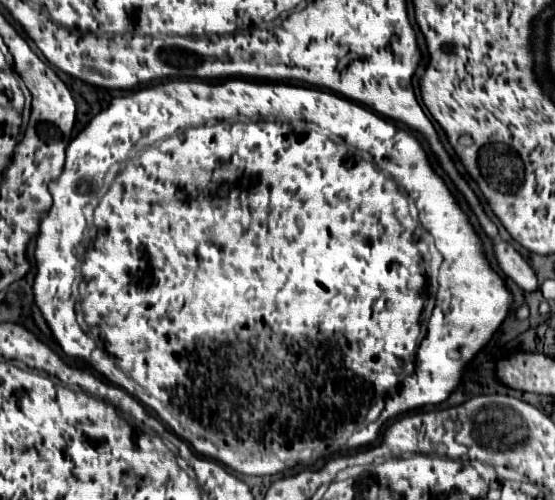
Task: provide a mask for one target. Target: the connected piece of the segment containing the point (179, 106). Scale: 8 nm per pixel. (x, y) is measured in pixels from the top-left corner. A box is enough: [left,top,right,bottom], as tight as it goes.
[33,77,513,477]

